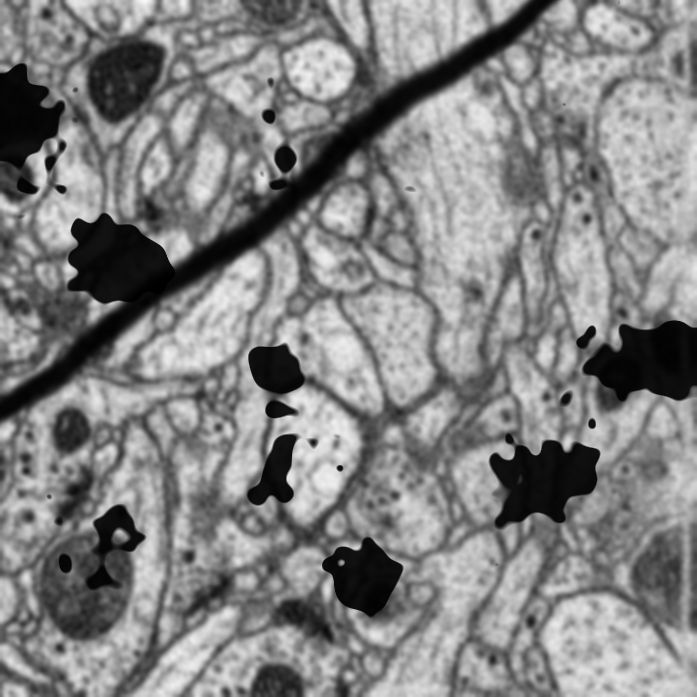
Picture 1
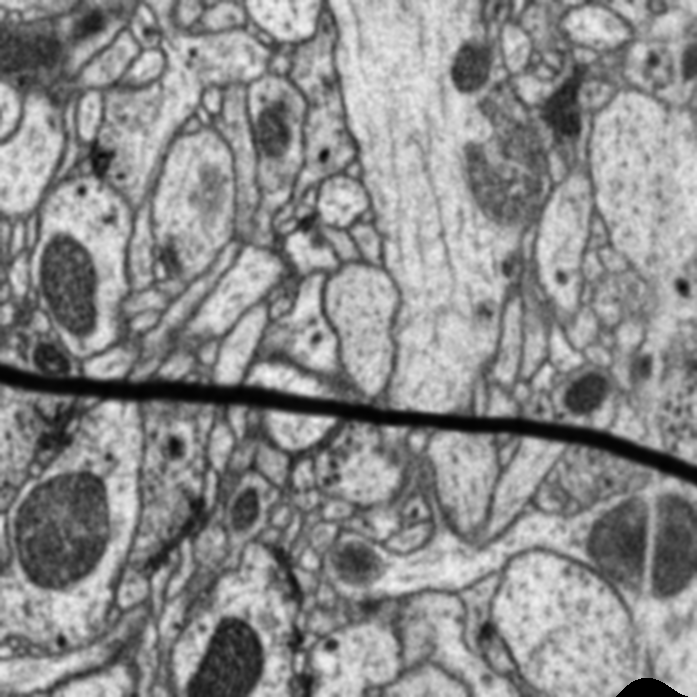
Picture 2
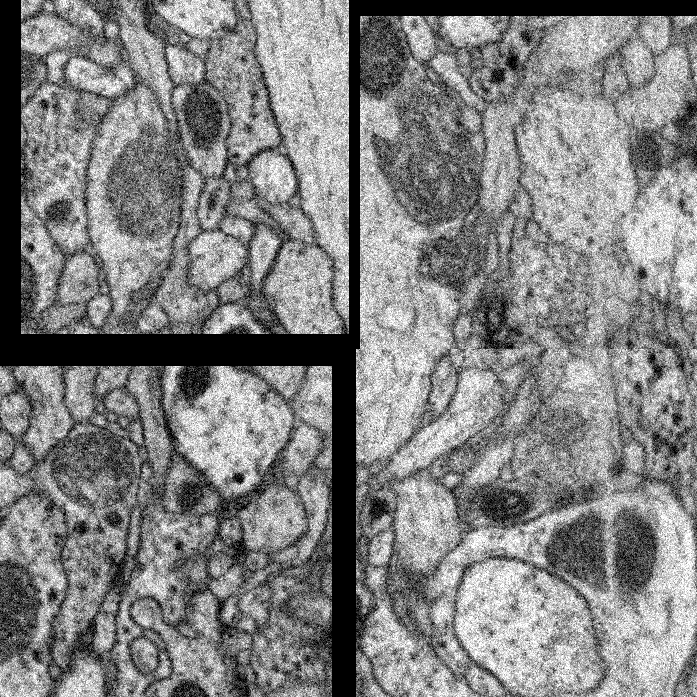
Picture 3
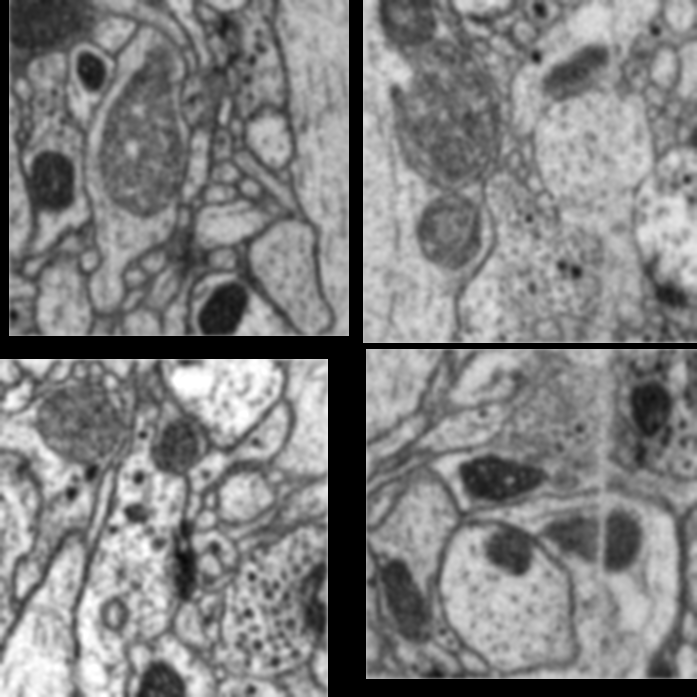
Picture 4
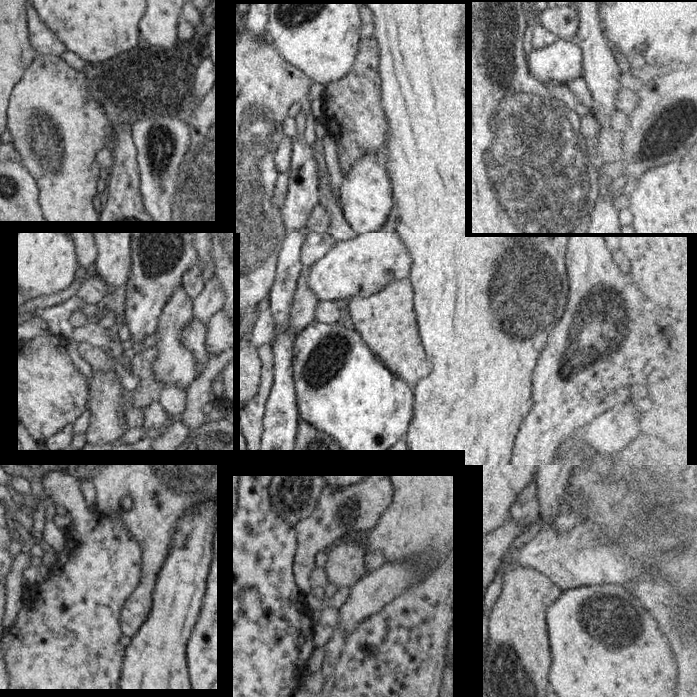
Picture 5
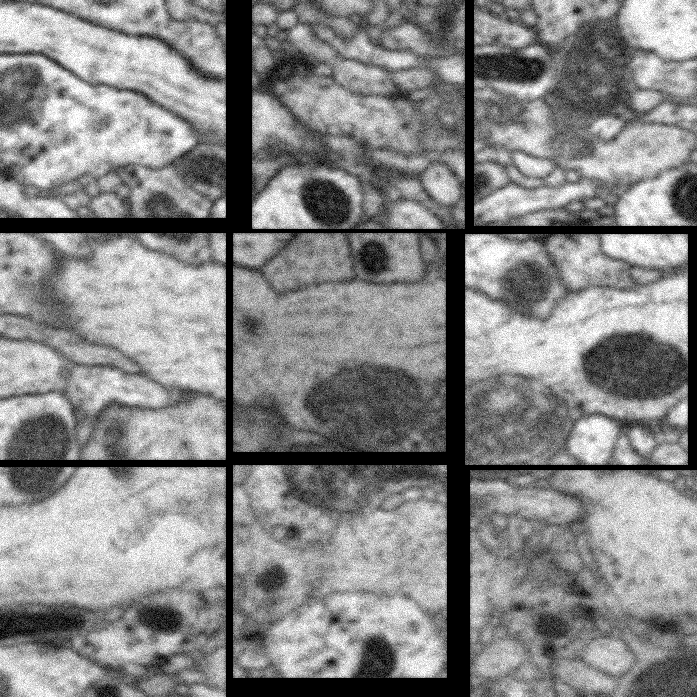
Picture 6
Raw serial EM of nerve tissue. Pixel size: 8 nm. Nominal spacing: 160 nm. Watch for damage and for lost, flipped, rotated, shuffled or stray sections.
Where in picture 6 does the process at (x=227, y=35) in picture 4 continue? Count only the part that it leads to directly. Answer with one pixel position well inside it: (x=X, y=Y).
(x=580, y=263)

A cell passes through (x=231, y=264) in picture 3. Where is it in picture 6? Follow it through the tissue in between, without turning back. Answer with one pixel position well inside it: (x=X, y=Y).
(x=384, y=246)

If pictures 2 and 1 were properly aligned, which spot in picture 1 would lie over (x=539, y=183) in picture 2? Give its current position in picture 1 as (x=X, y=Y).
(x=552, y=179)

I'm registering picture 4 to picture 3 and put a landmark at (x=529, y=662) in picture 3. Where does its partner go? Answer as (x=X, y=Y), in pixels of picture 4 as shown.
(x=512, y=638)

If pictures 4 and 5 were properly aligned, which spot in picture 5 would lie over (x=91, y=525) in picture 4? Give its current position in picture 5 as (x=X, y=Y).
(x=201, y=565)

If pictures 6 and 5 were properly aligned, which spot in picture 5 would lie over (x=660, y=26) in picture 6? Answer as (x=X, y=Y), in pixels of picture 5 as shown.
(x=112, y=26)

